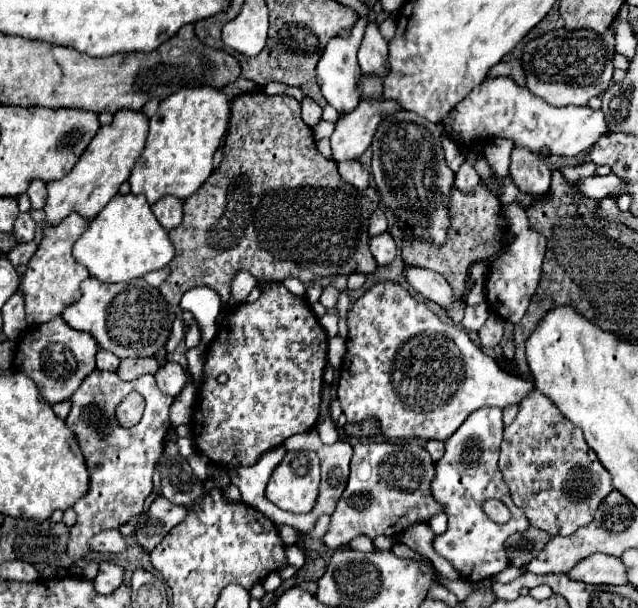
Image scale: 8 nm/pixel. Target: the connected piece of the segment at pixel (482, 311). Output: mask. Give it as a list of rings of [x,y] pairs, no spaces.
[[[481,302],[477,306],[465,306],[465,318],[463,318],[463,326],[467,330],[481,330],[481,326],[485,324],[485,320],[489,318],[491,308],[487,302]]]

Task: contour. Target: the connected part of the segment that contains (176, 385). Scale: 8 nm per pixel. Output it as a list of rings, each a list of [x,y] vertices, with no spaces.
[[[167,362],[165,366],[161,366],[155,374],[157,386],[163,394],[169,396],[179,396],[181,390],[187,386],[189,382],[189,374],[183,366],[179,366],[177,362]]]

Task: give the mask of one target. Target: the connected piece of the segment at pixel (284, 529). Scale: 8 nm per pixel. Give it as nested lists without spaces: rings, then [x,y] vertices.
[[[277,526],[277,530],[279,530],[279,536],[281,536],[281,540],[283,540],[285,544],[295,544],[297,538],[301,536],[301,532],[297,532],[297,530],[291,528],[291,526]]]

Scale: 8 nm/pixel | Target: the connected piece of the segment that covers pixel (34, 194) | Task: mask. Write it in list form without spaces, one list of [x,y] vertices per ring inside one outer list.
[[[41,180],[31,182],[31,186],[27,190],[27,196],[31,198],[31,208],[33,210],[43,210],[45,208],[45,198],[47,198],[45,190],[47,190],[47,182],[41,182]]]

